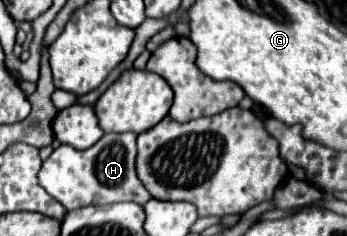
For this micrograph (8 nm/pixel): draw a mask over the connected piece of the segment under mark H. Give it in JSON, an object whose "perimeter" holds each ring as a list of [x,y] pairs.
{"perimeter":[[[107,133],[93,147],[77,151],[71,145],[59,145],[39,171],[39,185],[57,199],[65,209],[79,209],[87,205],[105,205],[117,201],[147,203],[149,193],[135,173],[135,133]]]}

